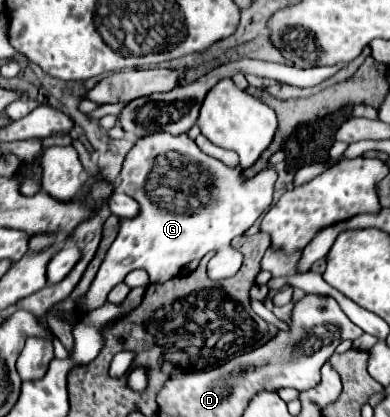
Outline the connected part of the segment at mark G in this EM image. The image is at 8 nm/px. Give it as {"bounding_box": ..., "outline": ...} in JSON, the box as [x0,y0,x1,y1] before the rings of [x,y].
{"bounding_box":[78,133,278,311],"outline":[[[154,133],[138,139],[124,159],[118,189],[138,201],[140,213],[132,219],[120,219],[120,233],[112,243],[112,247],[108,249],[106,259],[102,261],[90,289],[86,291],[86,295],[78,297],[78,309],[90,311],[102,307],[112,287],[122,283],[124,277],[134,269],[148,271],[152,283],[154,281],[164,283],[176,277],[180,269],[190,261],[200,261],[206,253],[230,245],[234,237],[244,235],[270,209],[276,179],[278,175],[274,169],[262,169],[252,179],[246,179],[242,175],[240,165],[226,167],[222,161],[202,153],[198,145],[192,139],[188,139],[186,133],[176,137],[170,133]]]}

